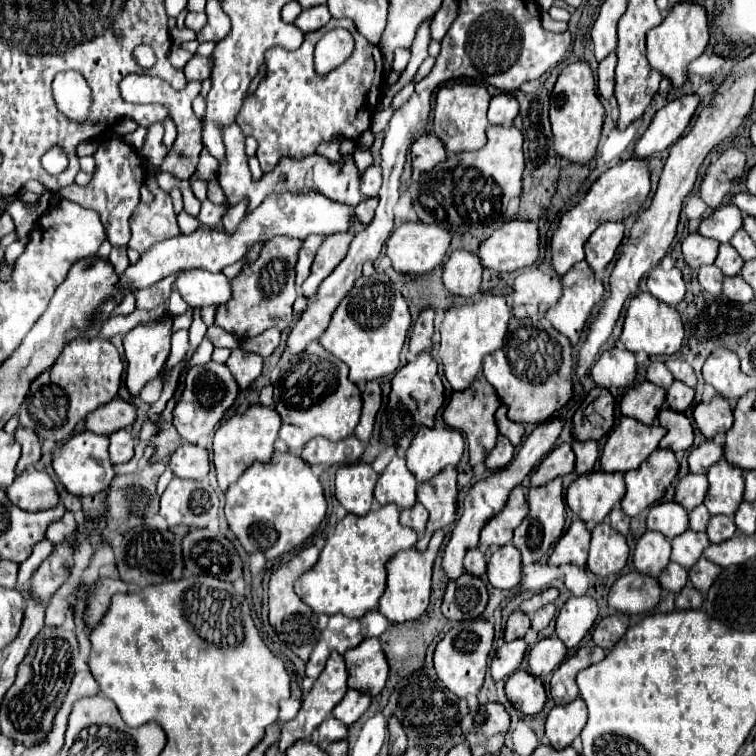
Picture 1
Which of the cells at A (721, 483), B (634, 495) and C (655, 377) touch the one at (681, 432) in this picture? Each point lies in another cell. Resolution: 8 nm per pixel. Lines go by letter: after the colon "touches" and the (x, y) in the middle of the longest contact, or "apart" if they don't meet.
A: apart
B: touches (669, 449)
C: apart

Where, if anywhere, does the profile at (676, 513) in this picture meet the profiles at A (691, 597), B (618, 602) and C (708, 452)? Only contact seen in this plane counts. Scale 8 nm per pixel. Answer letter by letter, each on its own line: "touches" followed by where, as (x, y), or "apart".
A: apart
B: apart
C: apart

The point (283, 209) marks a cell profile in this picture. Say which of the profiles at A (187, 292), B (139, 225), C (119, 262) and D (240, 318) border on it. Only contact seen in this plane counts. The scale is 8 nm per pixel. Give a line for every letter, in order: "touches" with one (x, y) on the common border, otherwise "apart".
A: touches (200, 269)
B: touches (160, 241)
C: touches (124, 271)
D: touches (283, 235)

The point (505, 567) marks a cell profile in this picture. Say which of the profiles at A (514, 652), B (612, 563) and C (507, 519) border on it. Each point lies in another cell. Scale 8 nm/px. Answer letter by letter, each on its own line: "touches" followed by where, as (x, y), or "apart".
A: apart
B: apart
C: touches (503, 544)

